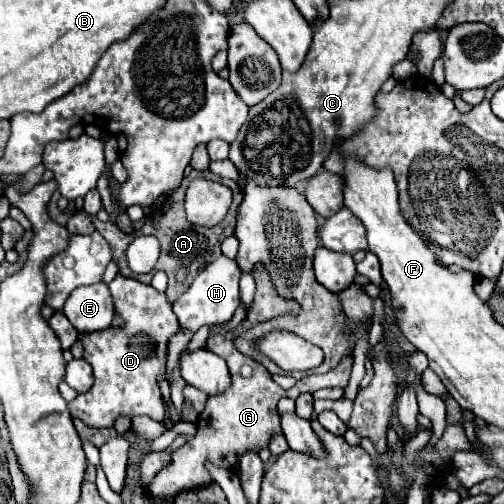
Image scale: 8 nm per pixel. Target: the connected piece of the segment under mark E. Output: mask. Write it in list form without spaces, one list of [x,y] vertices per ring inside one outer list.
[[[106,283],[74,289],[62,311],[80,333],[102,331],[114,319],[114,303]]]

